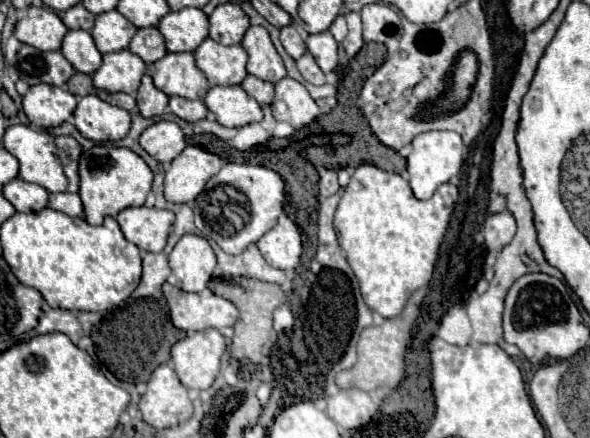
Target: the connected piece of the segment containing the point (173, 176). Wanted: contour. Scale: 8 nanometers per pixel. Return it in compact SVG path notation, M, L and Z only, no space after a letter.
M186 146L184 152L172 160L170 164L170 170L166 172L166 178L164 178L164 196L168 202L192 202L196 200L196 196L204 190L204 184L222 168L222 158L212 154L212 152L206 152L198 146Z

